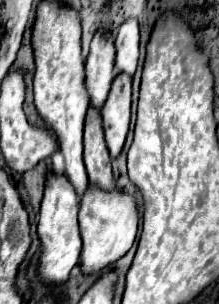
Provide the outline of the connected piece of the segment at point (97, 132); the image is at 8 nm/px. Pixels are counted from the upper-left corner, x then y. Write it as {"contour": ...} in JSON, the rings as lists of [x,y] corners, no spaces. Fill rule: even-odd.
{"contour":[[[91,106],[87,110],[87,120],[83,128],[83,160],[89,174],[89,182],[99,184],[101,188],[113,186],[113,174],[111,174],[111,156],[103,138],[103,126],[101,126],[101,114],[91,112]]]}

